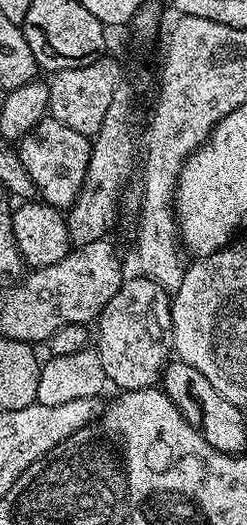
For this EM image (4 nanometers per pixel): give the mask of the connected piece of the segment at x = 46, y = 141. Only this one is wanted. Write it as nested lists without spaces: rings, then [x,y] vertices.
[[[46,116],[39,124],[35,124],[35,128],[31,128],[31,132],[27,132],[27,136],[21,138],[17,155],[19,160],[23,160],[23,168],[27,168],[27,176],[31,176],[34,191],[39,195],[40,201],[62,212],[68,211],[69,207],[75,204],[87,176],[87,164],[91,160],[91,142],[86,135],[67,128],[67,124],[55,120],[52,116]]]

